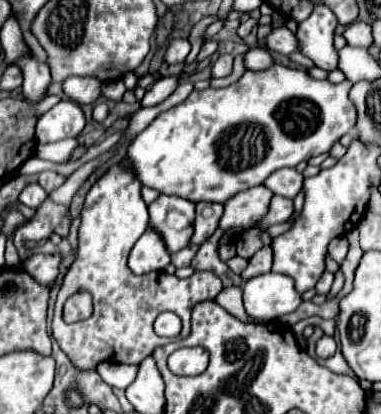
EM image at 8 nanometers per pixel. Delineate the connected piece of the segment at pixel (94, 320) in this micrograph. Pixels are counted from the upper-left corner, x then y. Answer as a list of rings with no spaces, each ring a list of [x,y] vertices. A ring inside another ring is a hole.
[[[120,163],[110,167],[92,185],[80,219],[76,259],[58,291],[52,319],[52,335],[74,367],[88,371],[96,369],[102,361],[138,365],[142,357],[154,351],[154,347],[186,338],[191,331],[192,307],[200,301],[214,299],[222,291],[222,281],[212,271],[196,271],[190,279],[178,279],[166,271],[132,275],[128,269],[128,255],[142,231],[148,227],[150,217],[140,195],[140,183],[126,165]],[[80,289],[92,293],[94,313],[84,321],[68,325],[62,319],[62,305]],[[164,311],[172,311],[180,317],[182,330],[178,337],[158,337],[154,333],[154,319]]]

